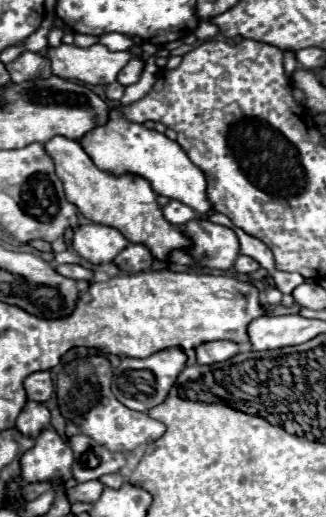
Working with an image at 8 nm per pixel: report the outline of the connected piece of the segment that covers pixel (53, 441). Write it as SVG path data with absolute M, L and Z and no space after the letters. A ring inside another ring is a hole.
M52 427L38 433L36 445L22 455L20 463L26 483L50 481L54 477L68 481L72 477L72 449Z

